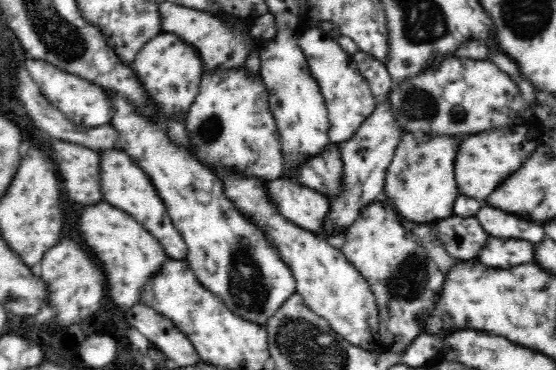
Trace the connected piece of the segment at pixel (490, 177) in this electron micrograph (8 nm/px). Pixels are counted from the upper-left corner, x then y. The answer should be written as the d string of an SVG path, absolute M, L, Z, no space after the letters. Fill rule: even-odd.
M513 124L514 127L500 127L496 131L486 131L480 135L472 135L462 141L462 153L458 151L456 159L456 183L462 195L474 199L488 199L492 191L496 191L510 175L514 175L522 164L540 145L538 135L532 125Z

